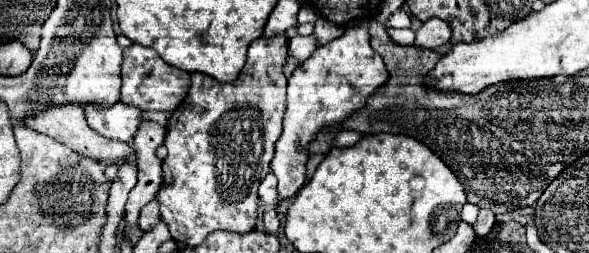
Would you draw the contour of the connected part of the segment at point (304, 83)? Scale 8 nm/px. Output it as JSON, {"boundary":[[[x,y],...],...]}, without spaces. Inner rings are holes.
{"boundary":[[[368,23],[348,27],[342,37],[316,49],[316,53],[304,65],[292,71],[286,91],[284,131],[276,143],[276,153],[272,159],[272,171],[278,179],[278,205],[294,197],[304,187],[306,163],[310,159],[308,143],[314,141],[320,129],[346,121],[354,111],[364,109],[368,97],[372,97],[386,81],[386,65],[370,47]]]}

